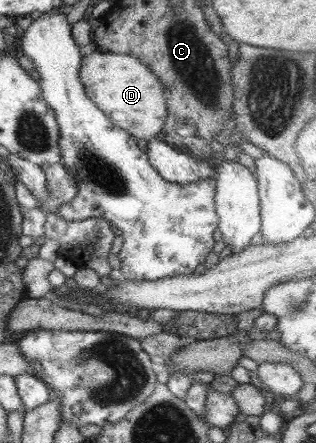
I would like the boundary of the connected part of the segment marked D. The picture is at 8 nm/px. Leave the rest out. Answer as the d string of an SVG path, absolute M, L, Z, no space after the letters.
M94 48L81 56L78 77L86 97L110 120L110 123L134 139L150 142L160 132L166 120L163 87L153 73L136 60L122 53L110 53Z

